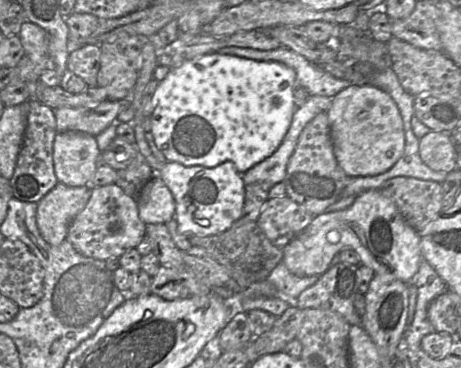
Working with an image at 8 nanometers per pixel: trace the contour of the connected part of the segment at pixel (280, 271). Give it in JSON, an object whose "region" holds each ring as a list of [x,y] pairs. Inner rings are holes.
{"region":[[[283,260],[272,270],[268,279],[277,289],[278,298],[297,307],[296,299],[302,291],[315,284],[319,276],[299,277],[286,267]]]}

